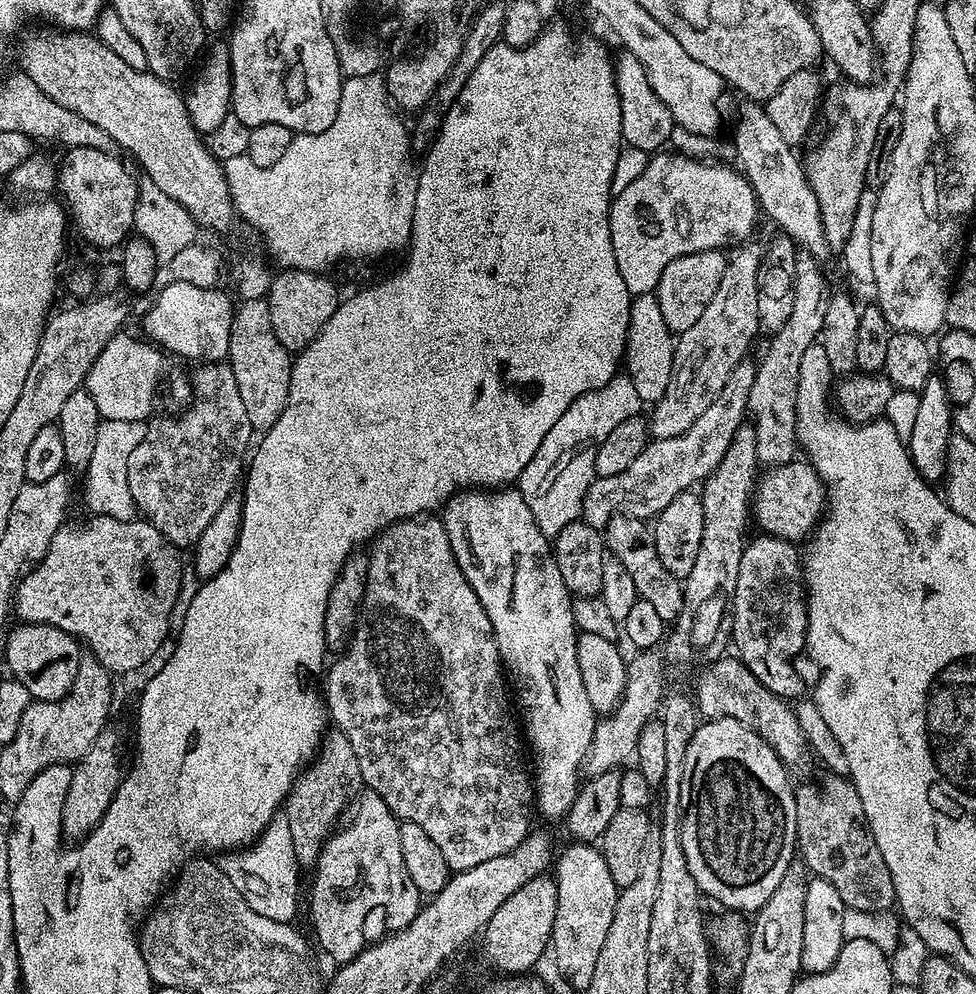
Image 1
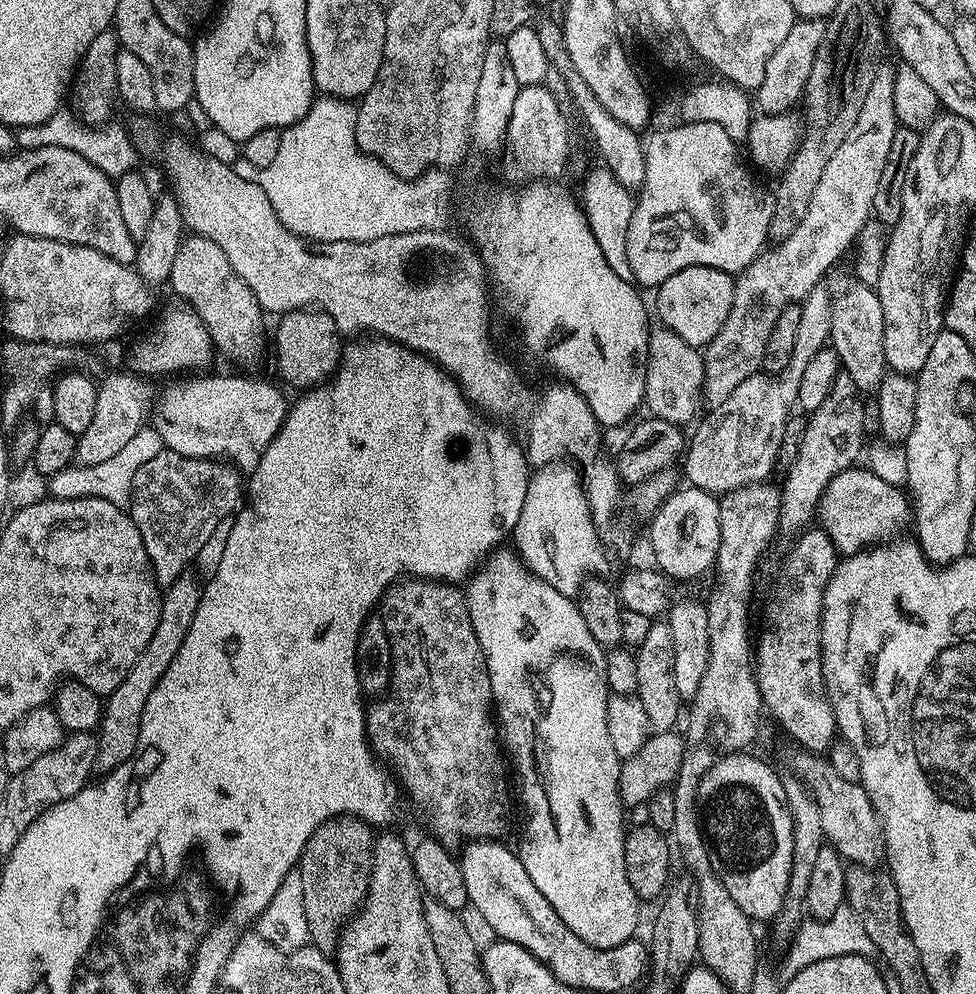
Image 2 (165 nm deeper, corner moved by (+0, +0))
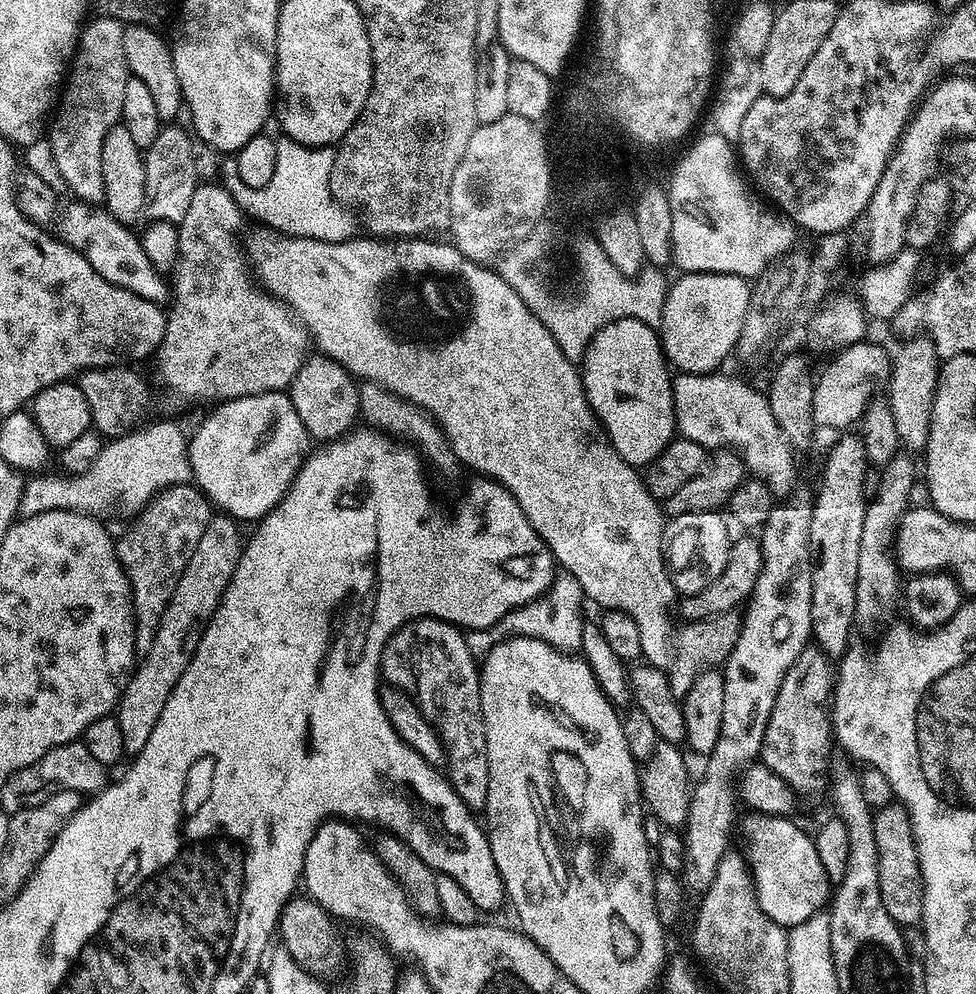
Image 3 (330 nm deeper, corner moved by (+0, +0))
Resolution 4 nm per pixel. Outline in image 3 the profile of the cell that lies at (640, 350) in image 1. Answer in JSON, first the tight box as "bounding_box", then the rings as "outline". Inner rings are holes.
{"bounding_box":[673,371,796,497],"outline":[[[719,371],[682,372],[673,379],[677,433],[683,439],[698,442],[706,450],[720,450],[725,446],[735,450],[745,469],[764,483],[773,497],[787,497],[796,480],[794,449],[782,434],[767,395],[736,376],[720,375]]]}

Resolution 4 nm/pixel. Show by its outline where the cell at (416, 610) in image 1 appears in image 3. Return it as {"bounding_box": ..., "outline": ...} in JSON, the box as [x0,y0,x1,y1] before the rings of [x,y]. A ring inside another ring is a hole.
{"bounding_box":[391,616,490,810],"outline":[[[421,616],[404,624],[392,635],[391,651],[400,652],[400,664],[396,668],[395,683],[408,686],[412,680],[411,691],[420,705],[425,718],[436,728],[446,753],[446,775],[452,789],[460,795],[462,802],[473,810],[483,809],[486,802],[486,790],[490,786],[488,755],[484,749],[484,719],[480,705],[480,669],[477,657],[468,648],[468,639],[461,629],[446,620],[436,620],[432,616]]]}

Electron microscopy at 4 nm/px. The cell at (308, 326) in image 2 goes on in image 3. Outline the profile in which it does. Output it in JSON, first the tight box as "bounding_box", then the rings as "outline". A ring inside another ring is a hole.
{"bounding_box":[290,354,360,442],"outline":[[[312,354],[305,359],[290,385],[290,395],[302,426],[316,442],[337,440],[353,427],[360,416],[360,389],[357,381],[338,362],[329,356]]]}

